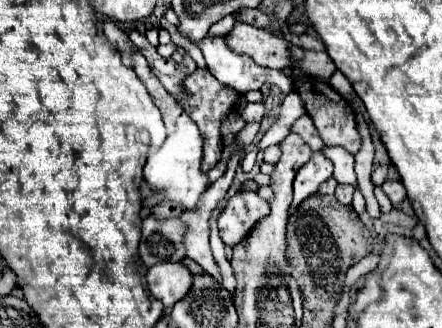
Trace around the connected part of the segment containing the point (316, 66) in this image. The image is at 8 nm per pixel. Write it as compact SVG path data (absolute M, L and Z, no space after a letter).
M303 50L303 58L293 60L293 64L295 64L295 68L303 70L305 74L317 76L317 78L321 78L325 82L335 72L335 64L331 62L331 58L325 52L315 52L315 50Z

